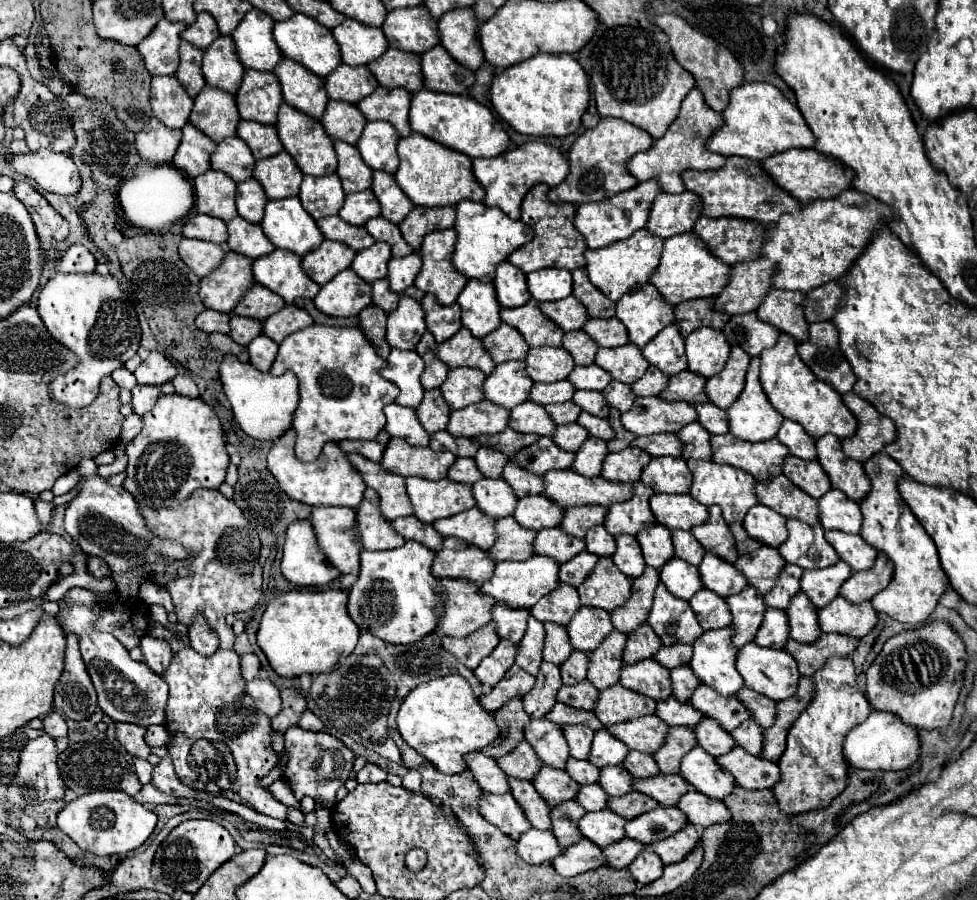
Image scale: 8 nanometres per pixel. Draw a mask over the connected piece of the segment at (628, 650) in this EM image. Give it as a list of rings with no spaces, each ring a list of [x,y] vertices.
[[[642,624],[634,634],[628,636],[626,648],[624,648],[624,662],[636,664],[640,660],[652,658],[662,648],[660,638],[654,634],[654,630],[648,624]]]

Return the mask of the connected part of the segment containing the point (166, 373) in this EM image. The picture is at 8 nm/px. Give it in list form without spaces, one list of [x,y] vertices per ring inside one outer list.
[[[158,350],[150,352],[150,356],[134,372],[138,384],[154,384],[154,386],[170,382],[176,374],[178,374],[176,366]]]

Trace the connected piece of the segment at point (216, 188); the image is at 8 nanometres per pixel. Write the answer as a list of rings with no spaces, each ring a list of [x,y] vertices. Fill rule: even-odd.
[[[208,170],[202,176],[194,178],[196,190],[196,210],[200,214],[208,214],[220,218],[224,222],[232,220],[236,212],[236,182],[218,170]]]

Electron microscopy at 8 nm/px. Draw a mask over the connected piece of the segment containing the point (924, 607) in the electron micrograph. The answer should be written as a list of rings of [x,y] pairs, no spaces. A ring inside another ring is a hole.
[[[880,452],[864,462],[864,470],[872,480],[872,490],[860,502],[860,510],[864,516],[860,536],[876,550],[888,554],[888,558],[894,562],[892,582],[870,602],[880,614],[886,614],[894,620],[922,624],[934,612],[938,598],[948,588],[948,576],[940,566],[934,540],[928,536],[928,532],[922,528],[918,518],[912,514],[912,510],[898,492],[898,480],[904,476],[902,466],[886,452]]]

